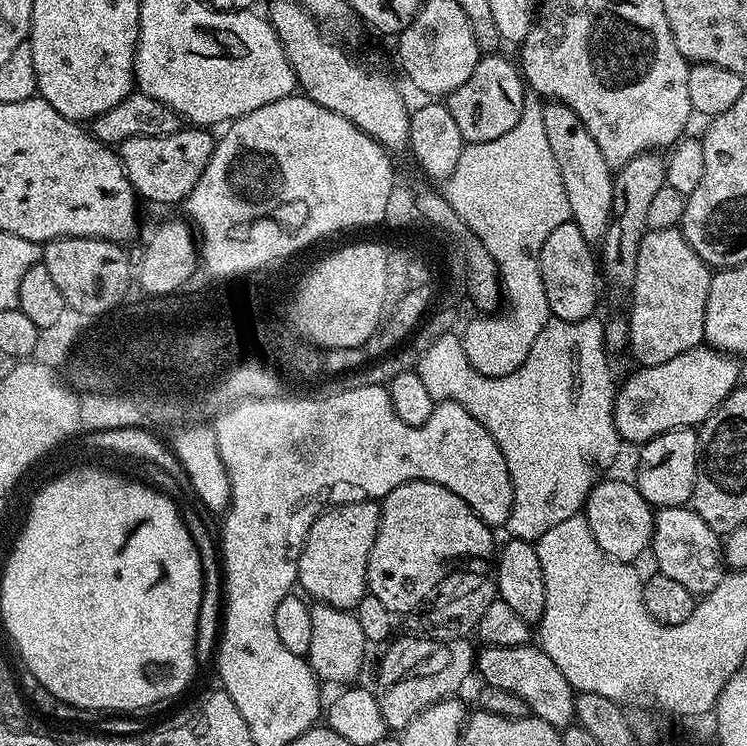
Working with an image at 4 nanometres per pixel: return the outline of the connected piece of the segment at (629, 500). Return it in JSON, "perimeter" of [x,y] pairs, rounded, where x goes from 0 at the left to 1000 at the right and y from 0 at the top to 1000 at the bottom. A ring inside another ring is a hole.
{"perimeter":[[[806,643],[795,649],[782,680],[782,693],[802,735],[822,751],[850,755],[873,731],[876,684],[842,645]]]}

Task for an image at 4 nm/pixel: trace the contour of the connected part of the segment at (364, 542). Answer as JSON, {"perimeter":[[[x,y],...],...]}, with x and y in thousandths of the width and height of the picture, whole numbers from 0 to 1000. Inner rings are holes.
{"perimeter":[[[486,670],[478,676],[456,676],[428,688],[418,701],[399,753],[400,787],[419,806],[448,815],[474,818],[493,792],[493,744],[509,704],[509,676]]]}

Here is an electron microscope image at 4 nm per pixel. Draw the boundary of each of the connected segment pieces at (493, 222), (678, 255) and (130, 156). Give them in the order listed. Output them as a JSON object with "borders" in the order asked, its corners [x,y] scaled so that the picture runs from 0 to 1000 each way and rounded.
{"borders":[[[[703,127],[699,158],[693,158],[693,165],[677,174],[677,180],[656,185],[656,190],[622,192],[613,212],[613,223],[608,223],[608,228],[600,235],[597,251],[600,273],[613,282],[613,292],[618,292],[618,298],[639,316],[645,330],[656,335],[656,346],[661,346],[669,363],[669,385],[677,413],[680,408],[680,418],[639,422],[639,429],[632,429],[622,437],[616,457],[629,491],[635,491],[640,501],[676,504],[693,496],[693,491],[704,485],[726,437],[731,437],[739,424],[731,405],[731,383],[726,383],[723,336],[726,324],[736,319],[736,312],[746,303],[762,299],[766,292],[763,271],[758,265],[758,249],[752,249],[747,217],[742,217],[736,189],[731,186],[724,135],[716,127]]],[[[909,304],[862,312],[859,330],[854,330],[849,378],[843,382],[846,420],[838,424],[841,466],[853,489],[881,491],[908,480],[908,475],[918,475],[918,469],[938,465],[953,366],[954,361],[929,340]]],[[[246,169],[240,177],[221,182],[175,182],[173,188],[159,194],[161,214],[183,264],[193,267],[194,263],[203,273],[240,275],[250,268],[260,249],[265,249],[265,239],[270,239],[270,228],[276,228],[276,217],[281,217],[284,202],[289,198],[289,188],[278,177],[282,176],[268,169]]]]}

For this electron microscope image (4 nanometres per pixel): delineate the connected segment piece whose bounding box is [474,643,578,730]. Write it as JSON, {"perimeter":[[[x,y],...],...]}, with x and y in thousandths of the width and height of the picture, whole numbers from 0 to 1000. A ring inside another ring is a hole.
{"perimeter":[[[705,862],[676,869],[649,867],[647,873],[639,878],[635,895],[640,906],[643,901],[649,918],[667,920],[667,925],[683,925],[693,930],[693,936],[704,941],[711,958],[730,965],[746,979],[754,979],[770,966],[774,929],[763,920],[763,914],[758,914],[758,903],[752,903],[752,898],[736,887],[734,878],[722,866]]]}

